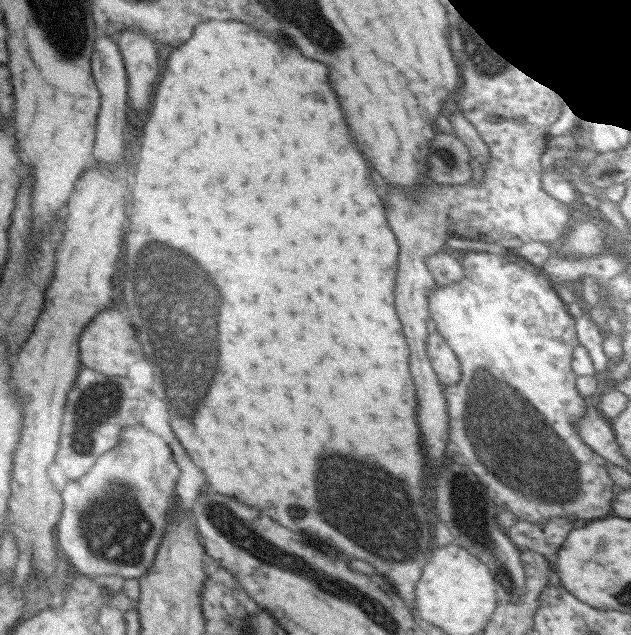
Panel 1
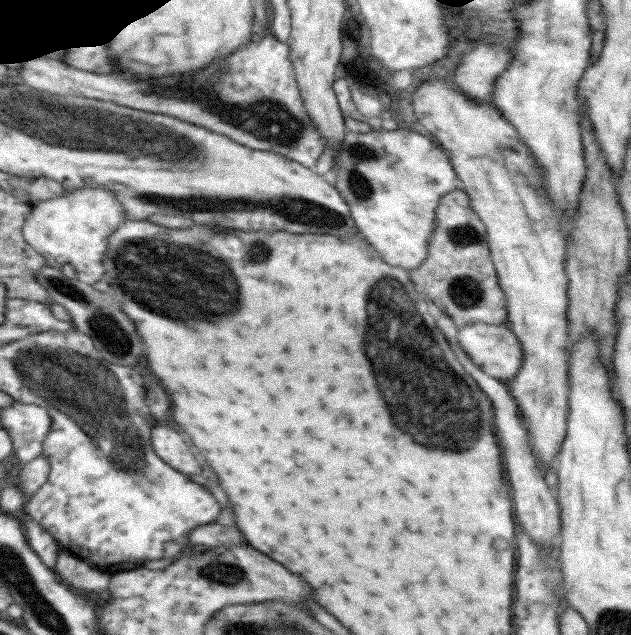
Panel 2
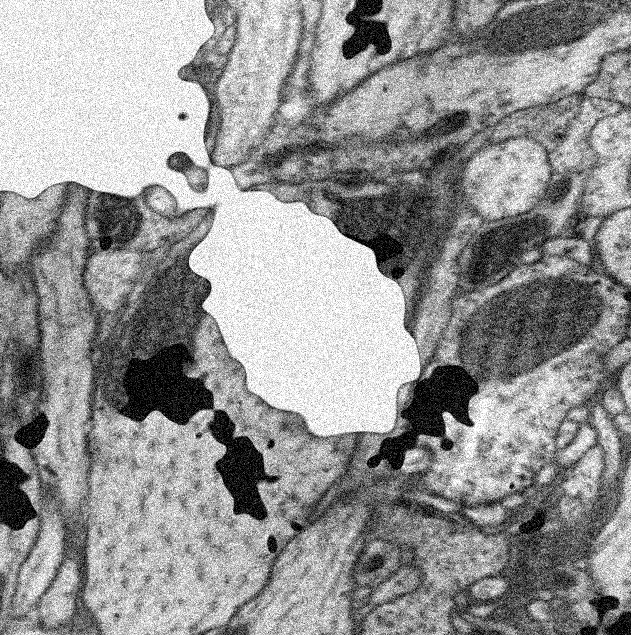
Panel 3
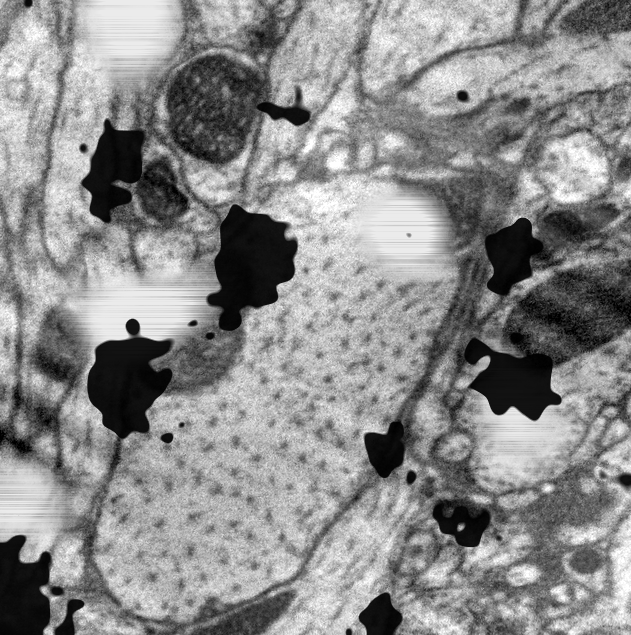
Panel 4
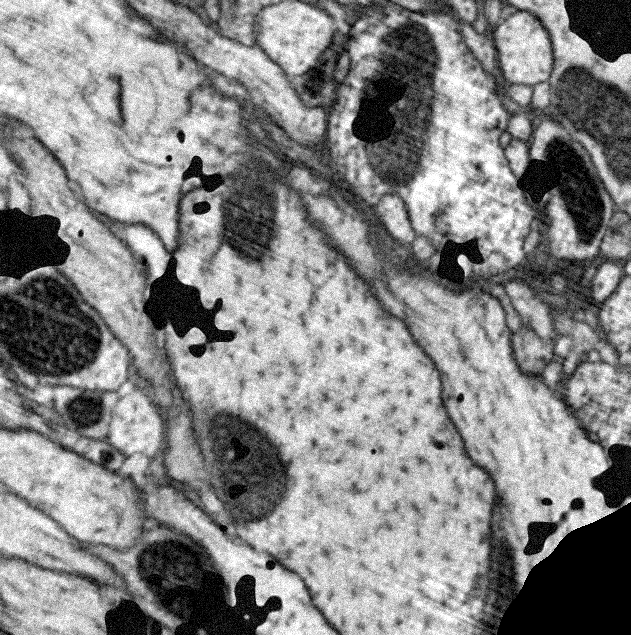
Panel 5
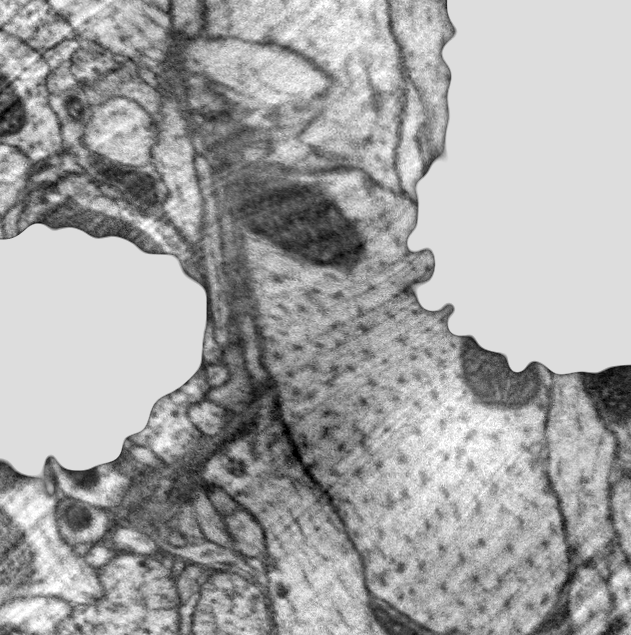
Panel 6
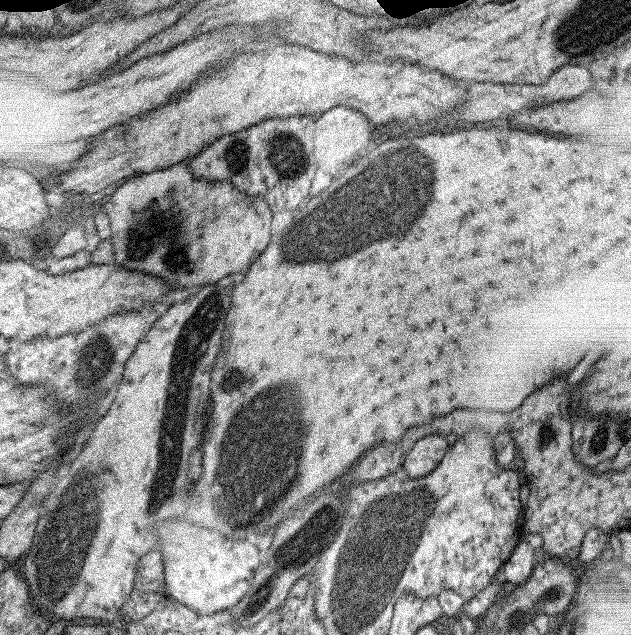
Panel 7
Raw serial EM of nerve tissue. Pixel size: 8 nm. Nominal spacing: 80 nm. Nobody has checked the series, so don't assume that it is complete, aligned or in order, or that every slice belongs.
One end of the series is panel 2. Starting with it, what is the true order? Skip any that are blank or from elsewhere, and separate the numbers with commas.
2, 7, 1, 3, 4, 6, 5

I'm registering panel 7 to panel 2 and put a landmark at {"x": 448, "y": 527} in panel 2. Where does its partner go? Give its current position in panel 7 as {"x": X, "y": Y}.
{"x": 495, "y": 194}

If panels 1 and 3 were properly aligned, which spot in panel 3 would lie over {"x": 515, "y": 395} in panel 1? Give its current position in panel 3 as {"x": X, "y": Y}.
{"x": 510, "y": 374}

